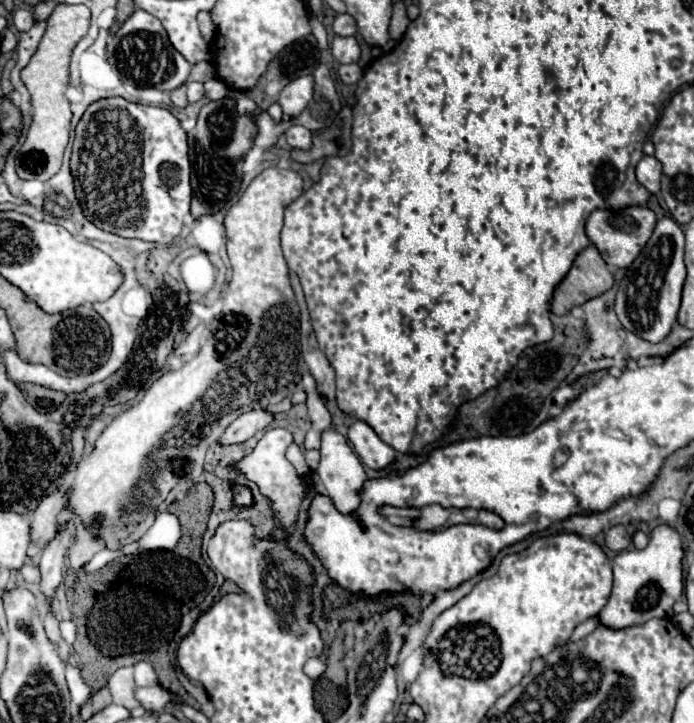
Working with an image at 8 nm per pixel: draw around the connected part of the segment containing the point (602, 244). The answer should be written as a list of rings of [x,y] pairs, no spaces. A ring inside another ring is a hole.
[[[631,206],[631,208],[623,208],[619,212],[595,210],[595,212],[591,212],[585,230],[587,230],[589,240],[597,246],[597,250],[601,252],[603,260],[609,266],[627,268],[639,256],[639,252],[643,250],[647,240],[651,238],[655,222],[657,222],[655,214],[647,206]],[[639,240],[641,240],[641,246],[639,246]]]

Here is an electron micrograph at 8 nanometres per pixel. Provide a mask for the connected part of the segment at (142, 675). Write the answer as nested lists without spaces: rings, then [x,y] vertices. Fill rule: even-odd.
[[[141,660],[135,664],[135,684],[137,686],[157,686],[159,684],[157,674],[149,662]]]

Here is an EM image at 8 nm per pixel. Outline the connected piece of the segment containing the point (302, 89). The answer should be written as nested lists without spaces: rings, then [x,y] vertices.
[[[299,76],[295,80],[291,80],[279,96],[279,104],[283,108],[283,112],[287,116],[299,116],[303,112],[303,108],[309,104],[309,100],[313,98],[315,92],[315,80],[313,76]]]

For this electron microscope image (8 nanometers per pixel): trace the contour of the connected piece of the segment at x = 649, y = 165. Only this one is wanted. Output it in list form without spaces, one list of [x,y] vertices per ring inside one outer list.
[[[643,156],[637,164],[637,180],[651,192],[659,194],[659,180],[661,180],[661,162],[655,156]]]

